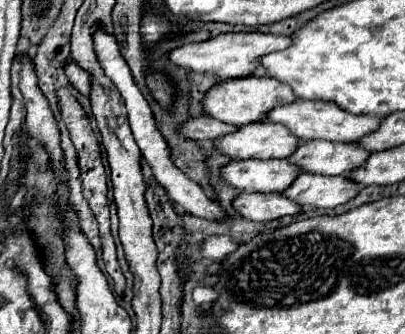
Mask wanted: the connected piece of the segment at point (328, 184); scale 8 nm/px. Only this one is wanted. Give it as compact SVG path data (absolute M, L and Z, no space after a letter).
M301 173L297 179L283 191L301 207L337 207L347 203L361 191L361 185L353 183L347 177L327 177L327 175L309 175Z

